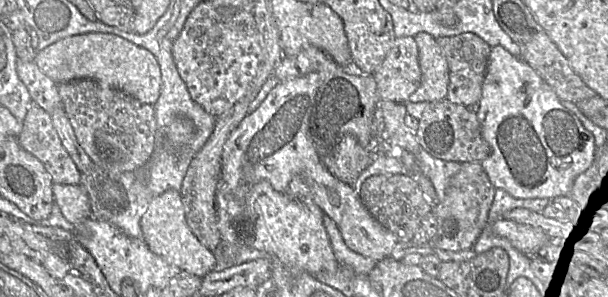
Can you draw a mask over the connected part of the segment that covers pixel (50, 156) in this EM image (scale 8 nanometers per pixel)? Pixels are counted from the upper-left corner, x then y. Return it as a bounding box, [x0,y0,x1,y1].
[17,101,81,184]

